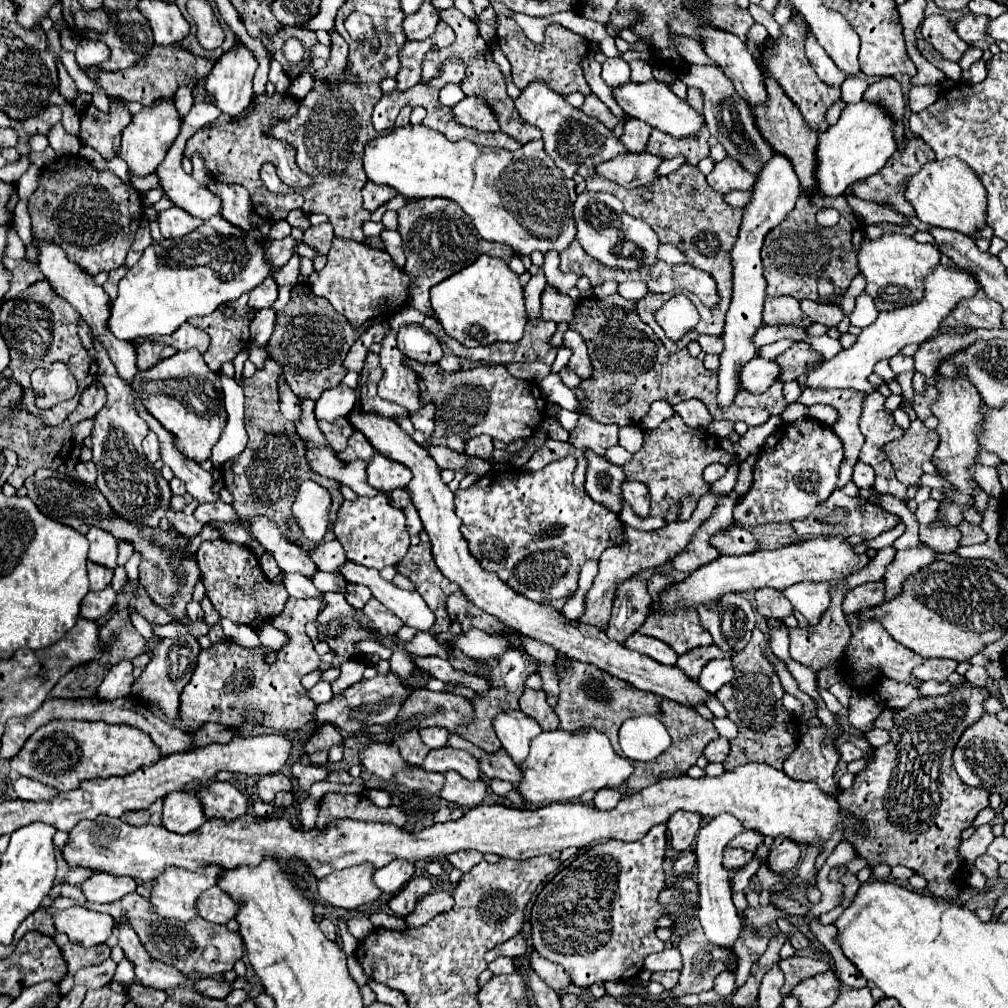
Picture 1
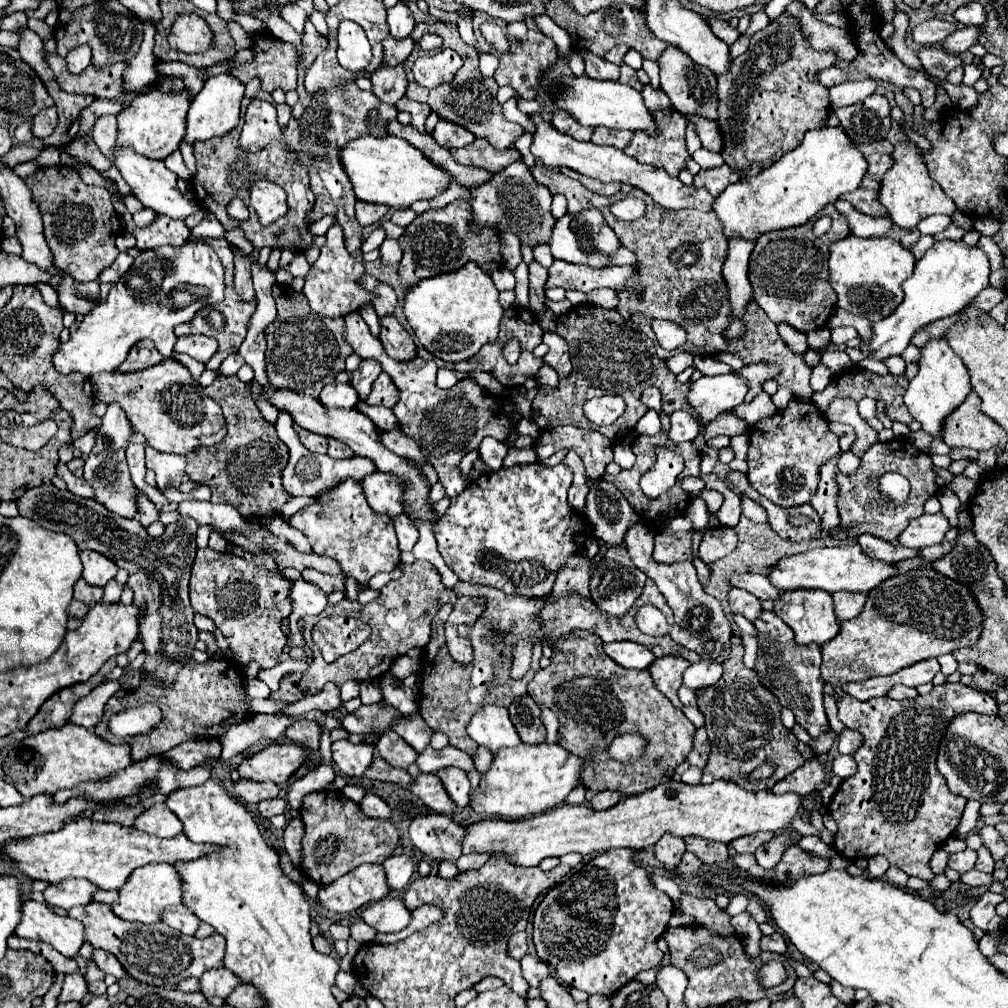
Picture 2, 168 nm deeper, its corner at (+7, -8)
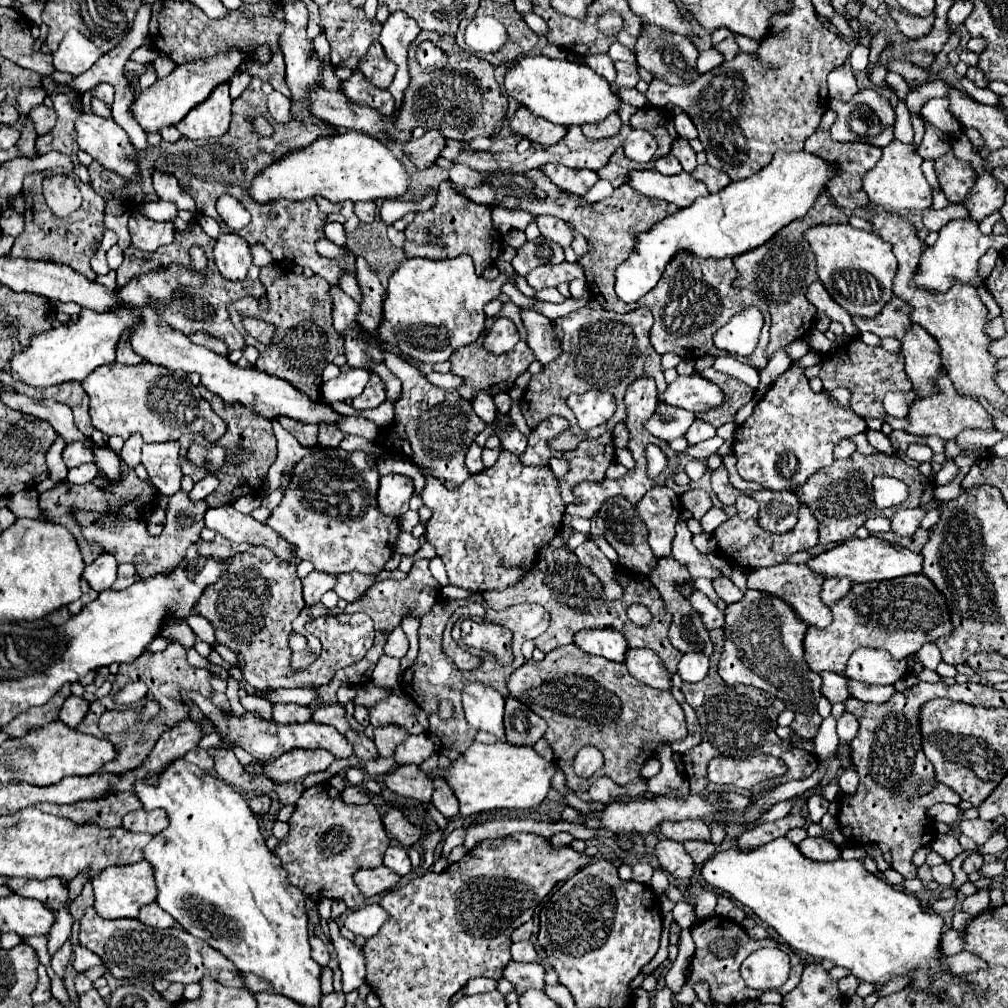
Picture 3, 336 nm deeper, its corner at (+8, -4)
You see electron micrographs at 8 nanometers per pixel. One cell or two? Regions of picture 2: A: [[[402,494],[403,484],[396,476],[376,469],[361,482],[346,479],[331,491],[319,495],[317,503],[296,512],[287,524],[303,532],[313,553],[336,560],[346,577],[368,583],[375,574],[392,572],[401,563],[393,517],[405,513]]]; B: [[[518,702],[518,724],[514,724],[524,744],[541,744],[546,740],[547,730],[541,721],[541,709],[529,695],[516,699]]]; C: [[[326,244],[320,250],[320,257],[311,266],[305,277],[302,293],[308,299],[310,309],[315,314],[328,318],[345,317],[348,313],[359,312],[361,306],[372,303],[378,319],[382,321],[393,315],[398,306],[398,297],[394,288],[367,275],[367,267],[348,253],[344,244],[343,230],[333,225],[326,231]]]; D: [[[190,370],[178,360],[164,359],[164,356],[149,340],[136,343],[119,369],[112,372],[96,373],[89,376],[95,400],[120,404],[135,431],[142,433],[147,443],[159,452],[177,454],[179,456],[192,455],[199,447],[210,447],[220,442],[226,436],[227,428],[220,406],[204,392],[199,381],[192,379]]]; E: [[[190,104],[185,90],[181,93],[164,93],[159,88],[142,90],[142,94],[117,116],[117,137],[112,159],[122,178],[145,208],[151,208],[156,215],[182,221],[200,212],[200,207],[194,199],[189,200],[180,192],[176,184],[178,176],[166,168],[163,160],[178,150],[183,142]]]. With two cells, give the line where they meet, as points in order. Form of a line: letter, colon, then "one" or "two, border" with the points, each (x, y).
A: two, border (361, 482), (361, 490), (367, 503), (376, 512), (389, 515), (392, 518)
B: one
C: two, border (367, 275), (359, 282), (376, 296), (372, 302)
D: two, border (165, 359), (162, 359), (156, 365), (136, 371), (122, 372), (118, 370)
E: two, border (115, 147), (130, 147), (139, 155), (157, 158), (162, 161)

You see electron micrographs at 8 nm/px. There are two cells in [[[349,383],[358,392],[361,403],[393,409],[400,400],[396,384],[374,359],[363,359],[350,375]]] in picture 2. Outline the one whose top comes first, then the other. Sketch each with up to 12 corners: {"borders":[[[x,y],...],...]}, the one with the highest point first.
{"borders":[[[363,359],[349,383],[365,403],[382,373],[379,362]],[[382,373],[373,382],[365,403],[388,409],[396,407],[400,391]]]}

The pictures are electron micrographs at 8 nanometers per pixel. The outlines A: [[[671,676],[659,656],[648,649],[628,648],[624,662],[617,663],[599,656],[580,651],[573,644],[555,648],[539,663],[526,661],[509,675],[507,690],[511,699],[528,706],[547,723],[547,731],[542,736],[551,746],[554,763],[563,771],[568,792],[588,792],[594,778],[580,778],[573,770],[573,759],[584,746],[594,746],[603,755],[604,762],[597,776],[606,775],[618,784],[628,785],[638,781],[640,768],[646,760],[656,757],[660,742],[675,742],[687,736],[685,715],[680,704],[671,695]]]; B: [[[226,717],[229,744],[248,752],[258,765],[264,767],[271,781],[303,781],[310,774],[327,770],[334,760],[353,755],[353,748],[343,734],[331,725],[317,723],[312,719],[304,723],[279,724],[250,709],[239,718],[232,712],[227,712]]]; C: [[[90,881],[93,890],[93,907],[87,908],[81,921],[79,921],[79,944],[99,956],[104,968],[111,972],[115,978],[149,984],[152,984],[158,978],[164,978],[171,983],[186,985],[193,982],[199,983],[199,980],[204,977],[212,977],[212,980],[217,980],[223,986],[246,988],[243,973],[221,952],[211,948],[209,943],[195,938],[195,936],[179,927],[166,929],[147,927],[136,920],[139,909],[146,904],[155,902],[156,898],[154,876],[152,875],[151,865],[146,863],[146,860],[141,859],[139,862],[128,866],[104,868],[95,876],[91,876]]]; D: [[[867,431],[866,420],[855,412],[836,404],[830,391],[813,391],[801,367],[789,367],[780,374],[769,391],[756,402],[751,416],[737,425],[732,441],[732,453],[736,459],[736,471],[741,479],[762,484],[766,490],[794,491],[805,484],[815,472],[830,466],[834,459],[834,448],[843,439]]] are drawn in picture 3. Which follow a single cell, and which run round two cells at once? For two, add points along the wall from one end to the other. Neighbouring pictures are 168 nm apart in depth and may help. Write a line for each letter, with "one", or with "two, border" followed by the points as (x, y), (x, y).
A: two, border (621, 664), (634, 677), (648, 685), (669, 690)
B: two, border (335, 759), (323, 748), (295, 748), (285, 751), (276, 759), (266, 762), (263, 766)
C: two, border (93, 907), (105, 919), (135, 918)
D: one

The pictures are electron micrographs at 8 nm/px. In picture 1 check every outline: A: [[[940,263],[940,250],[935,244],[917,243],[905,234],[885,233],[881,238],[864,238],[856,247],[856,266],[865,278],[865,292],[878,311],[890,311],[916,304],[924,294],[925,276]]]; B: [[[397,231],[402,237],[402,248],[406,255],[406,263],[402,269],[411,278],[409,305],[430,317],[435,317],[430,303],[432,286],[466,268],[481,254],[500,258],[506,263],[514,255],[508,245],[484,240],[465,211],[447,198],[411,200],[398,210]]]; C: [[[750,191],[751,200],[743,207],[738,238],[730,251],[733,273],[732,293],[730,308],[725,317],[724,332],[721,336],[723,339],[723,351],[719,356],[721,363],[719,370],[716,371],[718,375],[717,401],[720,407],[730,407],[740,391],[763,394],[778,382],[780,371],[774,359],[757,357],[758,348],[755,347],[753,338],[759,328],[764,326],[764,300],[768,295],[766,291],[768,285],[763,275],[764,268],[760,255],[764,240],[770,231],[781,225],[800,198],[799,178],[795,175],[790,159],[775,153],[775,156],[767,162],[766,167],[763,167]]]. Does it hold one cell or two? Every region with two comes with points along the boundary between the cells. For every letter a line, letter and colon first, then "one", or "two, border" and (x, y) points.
A: one
B: one
C: two, border (756, 357), (749, 359), (740, 368), (738, 379), (740, 390)

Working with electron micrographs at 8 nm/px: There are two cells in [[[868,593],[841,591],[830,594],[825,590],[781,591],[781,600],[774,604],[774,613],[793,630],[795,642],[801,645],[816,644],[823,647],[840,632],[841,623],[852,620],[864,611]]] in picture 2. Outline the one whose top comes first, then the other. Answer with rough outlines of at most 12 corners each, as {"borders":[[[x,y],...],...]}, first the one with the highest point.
{"borders":[[[781,591],[773,611],[795,642],[823,647],[840,632],[832,594]],[[832,593],[839,623],[852,620],[864,611],[868,593]]]}

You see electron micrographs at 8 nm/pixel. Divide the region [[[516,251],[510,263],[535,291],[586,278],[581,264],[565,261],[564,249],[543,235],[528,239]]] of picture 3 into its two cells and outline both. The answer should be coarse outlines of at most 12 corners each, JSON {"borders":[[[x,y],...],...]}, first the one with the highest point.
{"borders":[[[543,235],[528,239],[510,263],[527,277],[537,266],[565,261],[564,249]],[[543,264],[527,274],[533,290],[586,278],[581,264]]]}

